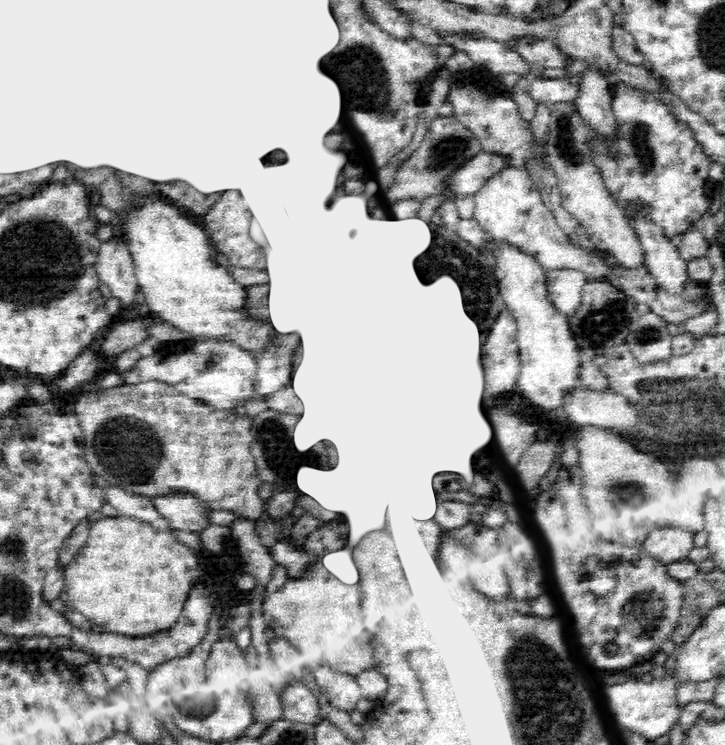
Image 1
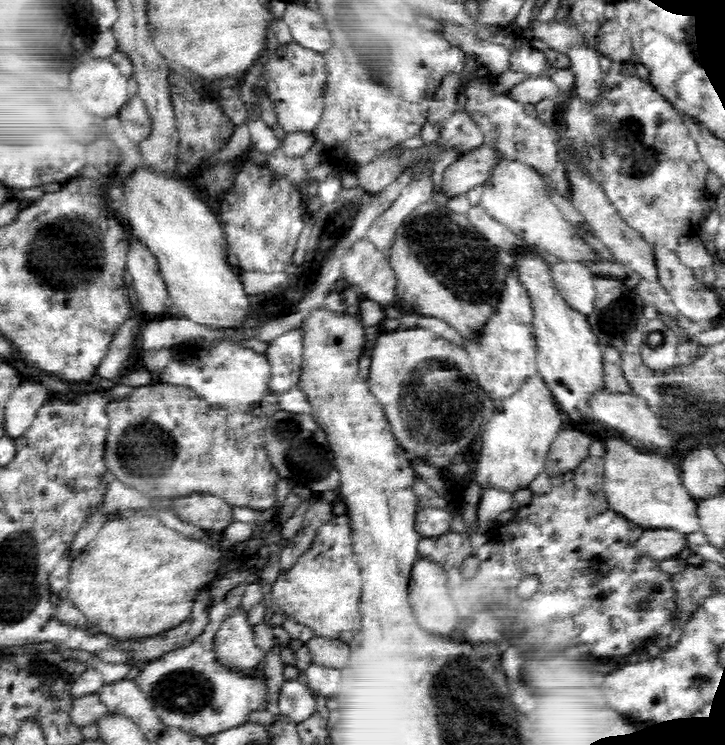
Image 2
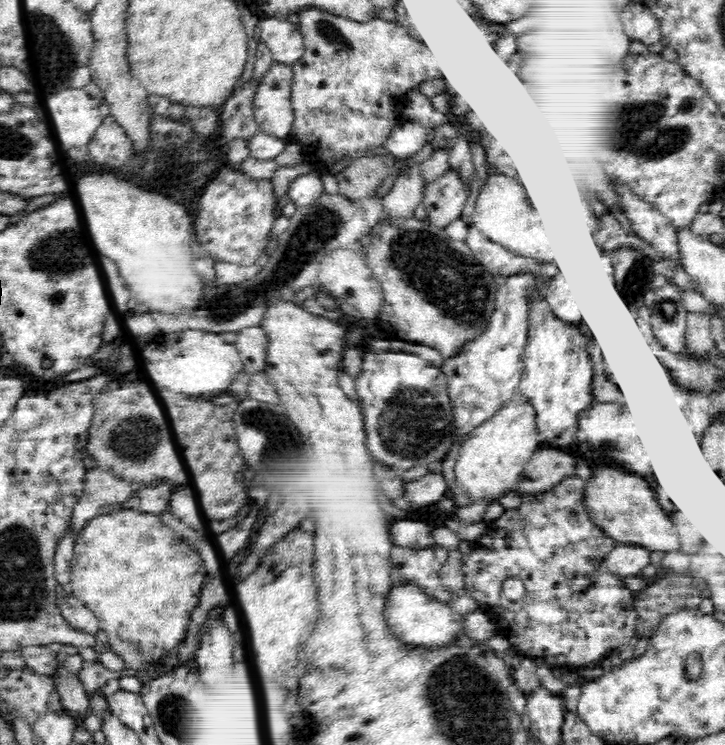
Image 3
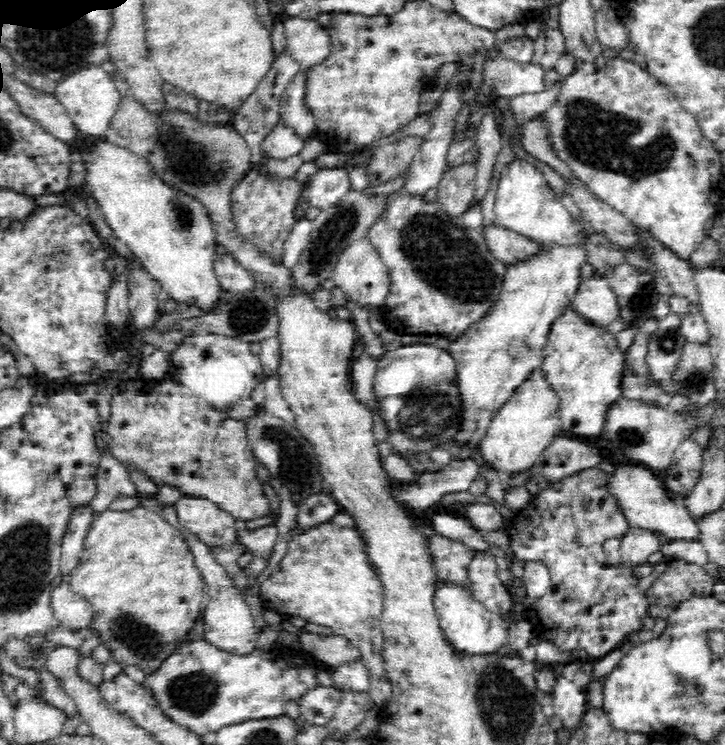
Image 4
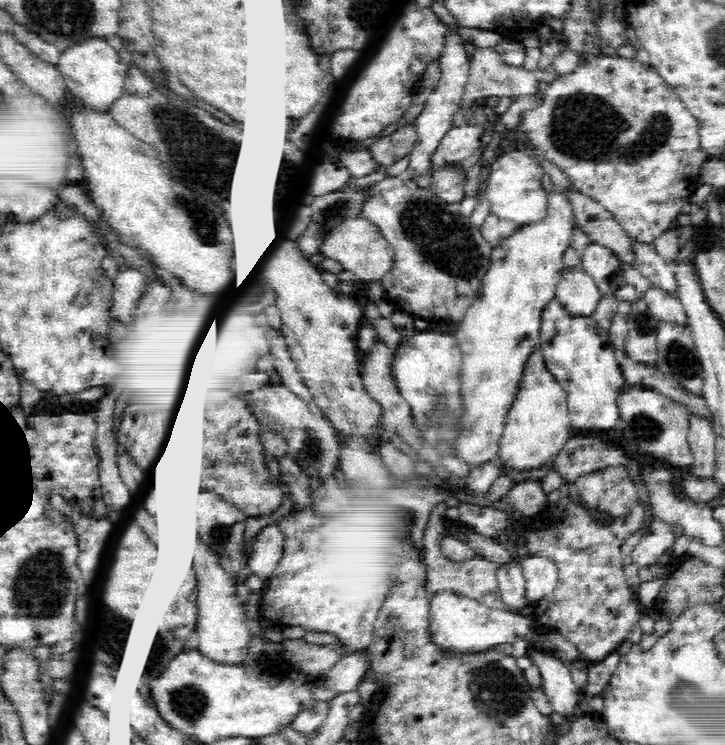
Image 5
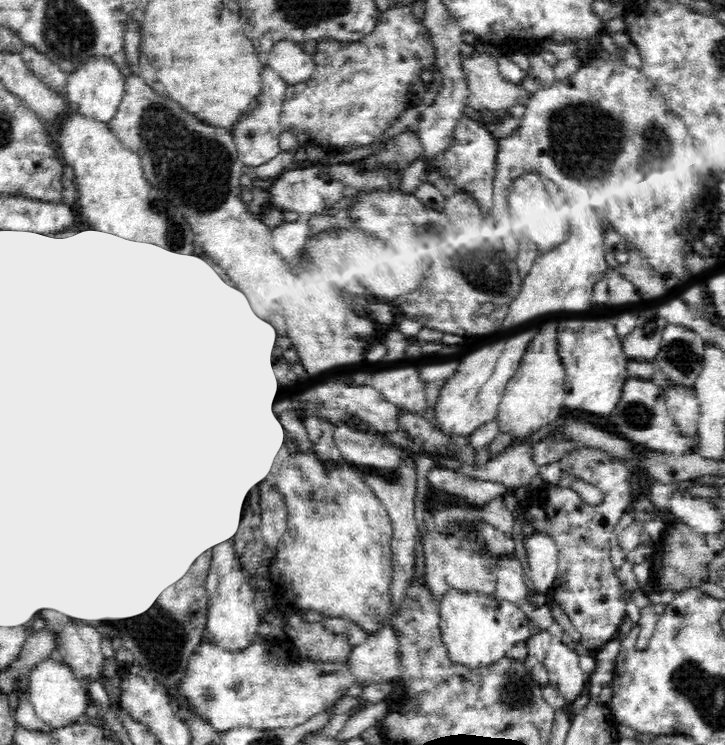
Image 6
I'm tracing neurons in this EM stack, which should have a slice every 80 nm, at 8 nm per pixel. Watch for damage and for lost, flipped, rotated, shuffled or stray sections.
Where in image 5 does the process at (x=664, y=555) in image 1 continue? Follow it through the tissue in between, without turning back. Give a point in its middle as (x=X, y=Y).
(x=658, y=539)

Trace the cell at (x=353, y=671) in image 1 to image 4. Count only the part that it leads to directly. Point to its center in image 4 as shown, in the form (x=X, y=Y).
(x=330, y=651)

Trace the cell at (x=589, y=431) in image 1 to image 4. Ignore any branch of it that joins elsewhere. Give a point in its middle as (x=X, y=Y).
(x=645, y=501)

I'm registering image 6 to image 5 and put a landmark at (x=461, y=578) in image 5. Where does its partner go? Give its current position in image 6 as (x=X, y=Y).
(x=463, y=564)

